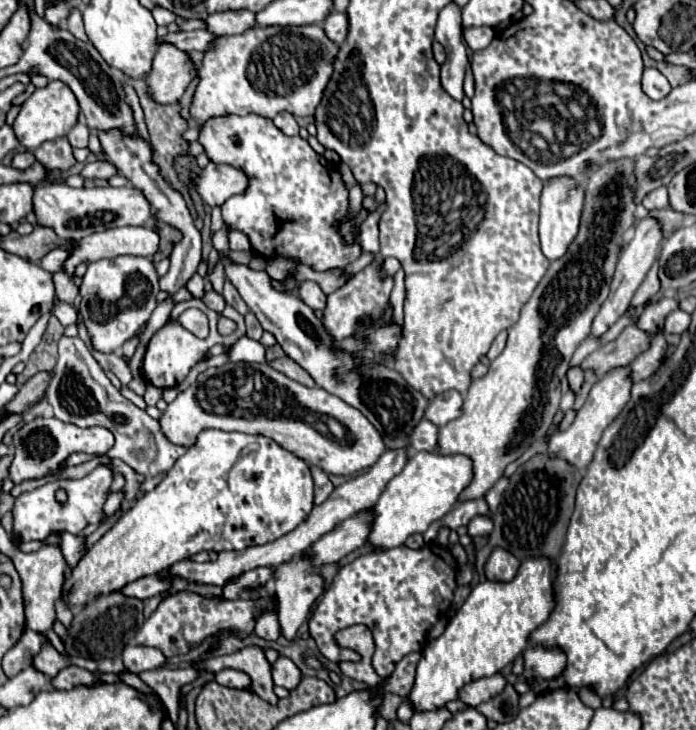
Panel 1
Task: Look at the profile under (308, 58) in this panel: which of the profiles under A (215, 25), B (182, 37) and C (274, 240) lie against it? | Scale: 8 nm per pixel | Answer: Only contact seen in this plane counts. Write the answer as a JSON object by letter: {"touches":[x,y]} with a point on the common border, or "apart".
{"A":{"touches":[236,33]},"B":{"touches":[209,44]},"C":{"touches":[237,115]}}

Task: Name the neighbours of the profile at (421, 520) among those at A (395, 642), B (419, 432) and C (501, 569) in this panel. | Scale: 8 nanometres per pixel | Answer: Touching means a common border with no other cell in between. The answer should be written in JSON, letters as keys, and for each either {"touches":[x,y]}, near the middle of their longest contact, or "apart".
{"A":{"touches":[389,548]},"B":{"touches":[424,450]},"C":"apart"}

